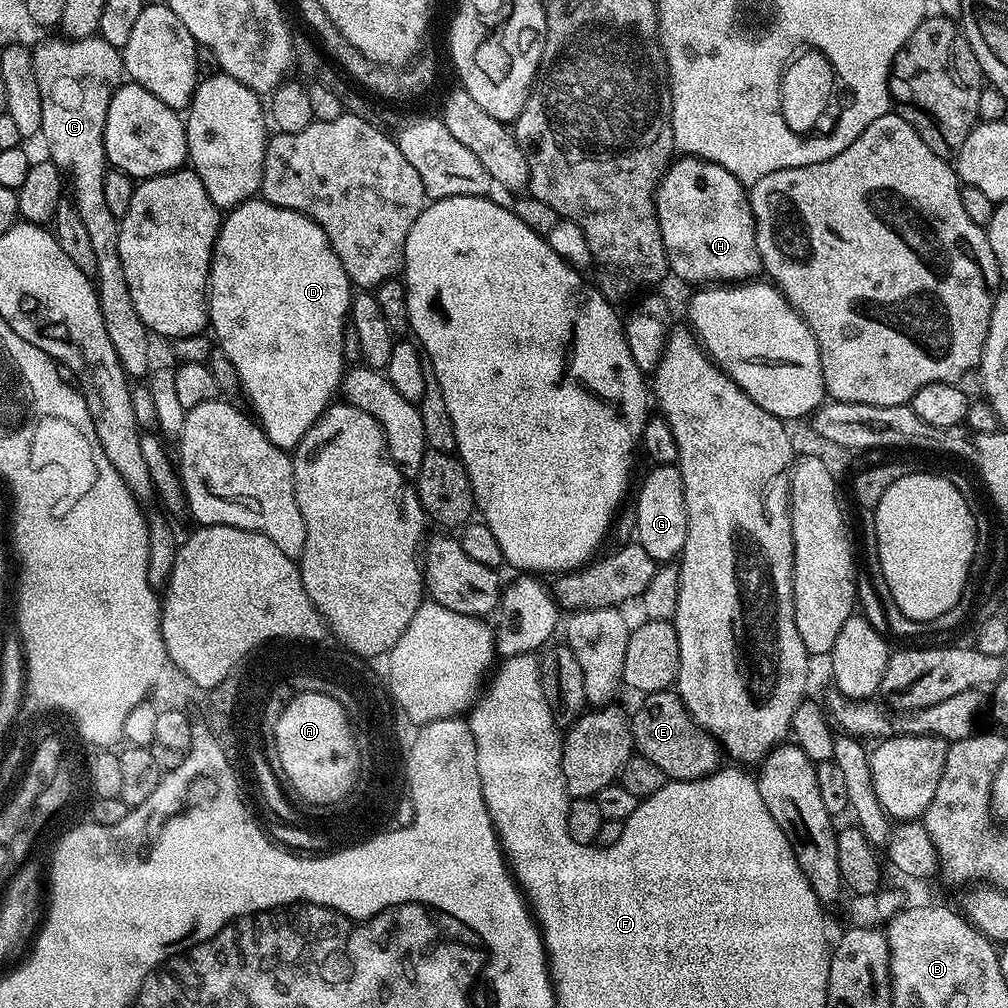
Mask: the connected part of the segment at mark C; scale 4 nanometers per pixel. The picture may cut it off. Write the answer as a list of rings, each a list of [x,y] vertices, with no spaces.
[[[98,34],[81,40],[59,39],[44,40],[31,49],[34,78],[38,80],[42,98],[40,136],[48,147],[47,159],[62,173],[67,191],[72,191],[70,203],[82,220],[82,226],[86,226],[86,234],[90,234],[96,263],[96,297],[102,310],[102,322],[106,322],[106,334],[110,334],[110,342],[114,342],[114,350],[129,377],[144,378],[150,372],[150,333],[142,318],[138,318],[138,310],[134,310],[134,298],[130,298],[130,286],[126,286],[126,273],[122,271],[122,258],[118,254],[120,221],[110,214],[102,191],[106,171],[106,114],[110,110],[110,98],[126,76],[124,57],[121,49],[110,46],[110,42]]]

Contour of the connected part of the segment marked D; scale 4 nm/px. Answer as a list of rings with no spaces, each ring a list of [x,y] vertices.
[[[253,198],[237,208],[231,209],[223,217],[220,232],[216,235],[216,244],[212,248],[212,268],[208,272],[208,319],[210,328],[216,331],[215,343],[225,352],[226,358],[233,363],[233,368],[239,376],[239,387],[243,395],[252,399],[251,411],[258,417],[265,434],[274,442],[274,446],[285,450],[295,449],[299,442],[310,430],[310,426],[324,412],[329,404],[333,403],[338,387],[344,379],[346,361],[343,356],[343,332],[346,317],[352,307],[354,285],[349,280],[346,270],[342,270],[342,262],[334,254],[326,234],[308,216],[298,214],[294,210],[286,210],[268,203],[263,198]]]

